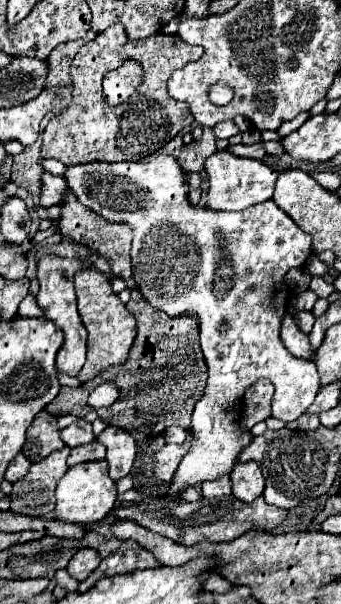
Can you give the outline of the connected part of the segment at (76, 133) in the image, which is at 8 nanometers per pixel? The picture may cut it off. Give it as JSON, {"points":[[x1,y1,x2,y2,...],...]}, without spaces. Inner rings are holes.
{"points":[[115,24,97,34,93,40,85,42,73,58,71,78,73,78,73,100,67,110,49,120,43,130,41,158,53,158,63,164,81,162,139,162,153,154,175,138,185,126,193,124,189,106,173,100,167,94,167,80,187,62,199,60,203,56,201,46,191,46,183,42,177,34,157,32,145,40,129,40,123,26],[125,58,141,62,145,70,143,84,135,90,135,98,121,106,109,106,103,102,103,76,118,68]]}

